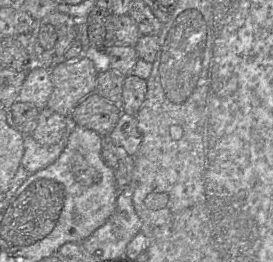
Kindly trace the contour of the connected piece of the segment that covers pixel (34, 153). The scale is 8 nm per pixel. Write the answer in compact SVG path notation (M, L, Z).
M71 117L65 118L64 135L55 145L42 145L31 135L24 136L24 155L21 166L28 174L34 174L54 163L65 149L70 133L77 126Z

